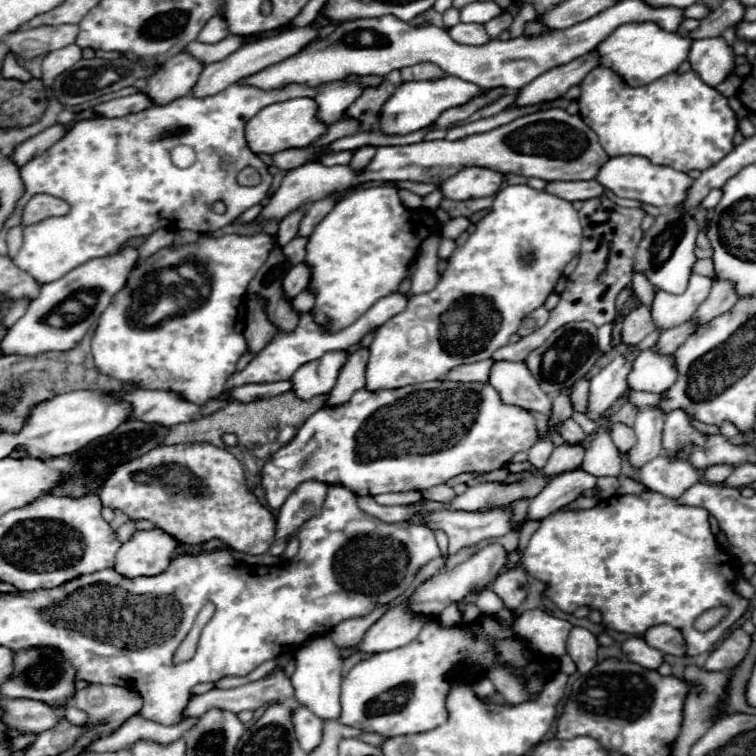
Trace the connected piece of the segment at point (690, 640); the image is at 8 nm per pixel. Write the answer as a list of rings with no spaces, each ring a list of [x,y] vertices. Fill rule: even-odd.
[[[661,493],[613,495],[613,497],[605,499],[605,501],[601,501],[597,507],[587,509],[587,511],[557,511],[557,513],[553,513],[553,515],[549,515],[549,517],[545,517],[545,519],[541,521],[541,527],[533,533],[533,537],[529,539],[525,551],[519,555],[519,563],[517,563],[517,565],[521,565],[521,567],[523,567],[529,575],[533,575],[535,579],[543,581],[543,583],[547,585],[545,595],[547,595],[561,611],[565,611],[565,613],[573,613],[577,607],[589,605],[589,607],[599,609],[599,611],[603,613],[603,625],[605,625],[605,627],[615,629],[615,631],[623,631],[623,633],[629,633],[629,635],[643,635],[649,627],[659,625],[659,623],[667,623],[667,625],[673,625],[675,629],[681,629],[681,633],[683,633],[683,637],[685,637],[685,641],[687,641],[687,655],[699,655],[699,653],[711,651],[713,645],[731,629],[733,623],[737,623],[737,621],[745,615],[745,611],[747,611],[749,605],[751,605],[749,599],[737,595],[735,589],[733,589],[735,579],[737,579],[737,575],[739,575],[739,571],[741,571],[741,565],[739,565],[739,561],[733,559],[729,553],[725,553],[725,551],[719,549],[717,539],[715,539],[715,535],[713,535],[713,531],[711,531],[711,525],[709,525],[709,511],[707,511],[707,509],[701,509],[701,507],[677,505],[673,499],[667,499],[667,497],[661,495]],[[719,605],[727,605],[727,607],[731,609],[731,613],[729,613],[717,627],[713,627],[711,631],[705,631],[705,633],[697,631],[697,629],[693,627],[695,619],[697,619],[703,611],[713,609],[713,607],[719,607]]]

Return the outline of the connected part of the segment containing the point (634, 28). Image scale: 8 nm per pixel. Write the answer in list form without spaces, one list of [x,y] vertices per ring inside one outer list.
[[[639,21],[621,25],[613,35],[609,35],[601,45],[597,45],[597,49],[605,53],[605,61],[601,61],[601,65],[609,65],[629,85],[637,87],[677,71],[677,67],[687,59],[691,45],[693,39],[683,35],[681,31],[665,31],[655,21]]]

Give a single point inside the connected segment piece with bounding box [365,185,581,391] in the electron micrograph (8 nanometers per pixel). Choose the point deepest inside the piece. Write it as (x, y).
(507, 268)

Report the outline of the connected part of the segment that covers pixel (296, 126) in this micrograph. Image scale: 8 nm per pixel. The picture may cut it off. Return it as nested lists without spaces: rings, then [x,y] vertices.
[[[295,97],[263,107],[247,125],[247,141],[255,153],[277,153],[277,149],[291,149],[301,145],[311,145],[323,137],[329,129],[327,123],[317,119],[317,103],[311,97]]]

